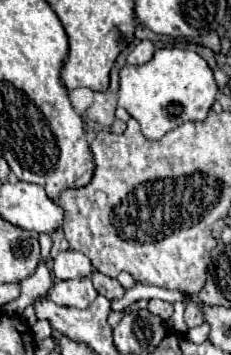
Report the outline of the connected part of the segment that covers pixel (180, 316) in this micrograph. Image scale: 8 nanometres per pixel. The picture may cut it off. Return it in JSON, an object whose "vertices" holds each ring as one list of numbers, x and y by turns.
{"vertices":[[176,302,174,304,174,312,167,322,167,327,170,330,188,330,184,321,185,303]]}

